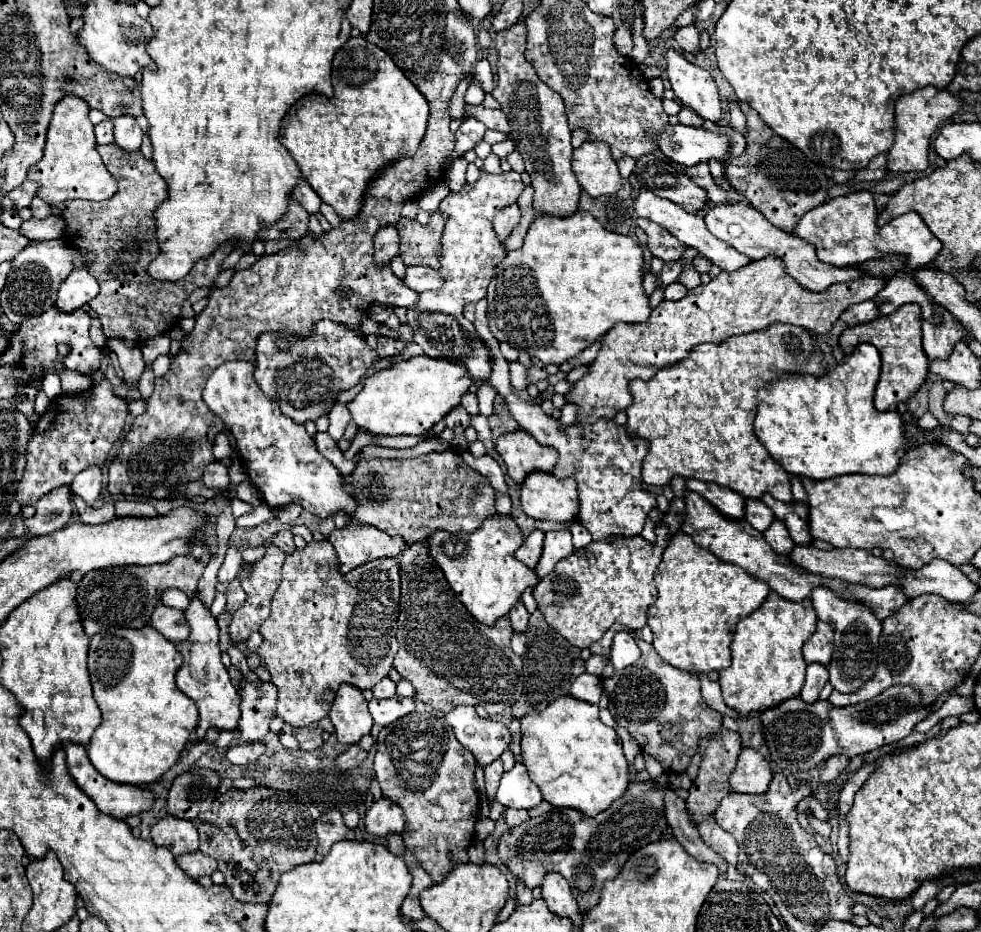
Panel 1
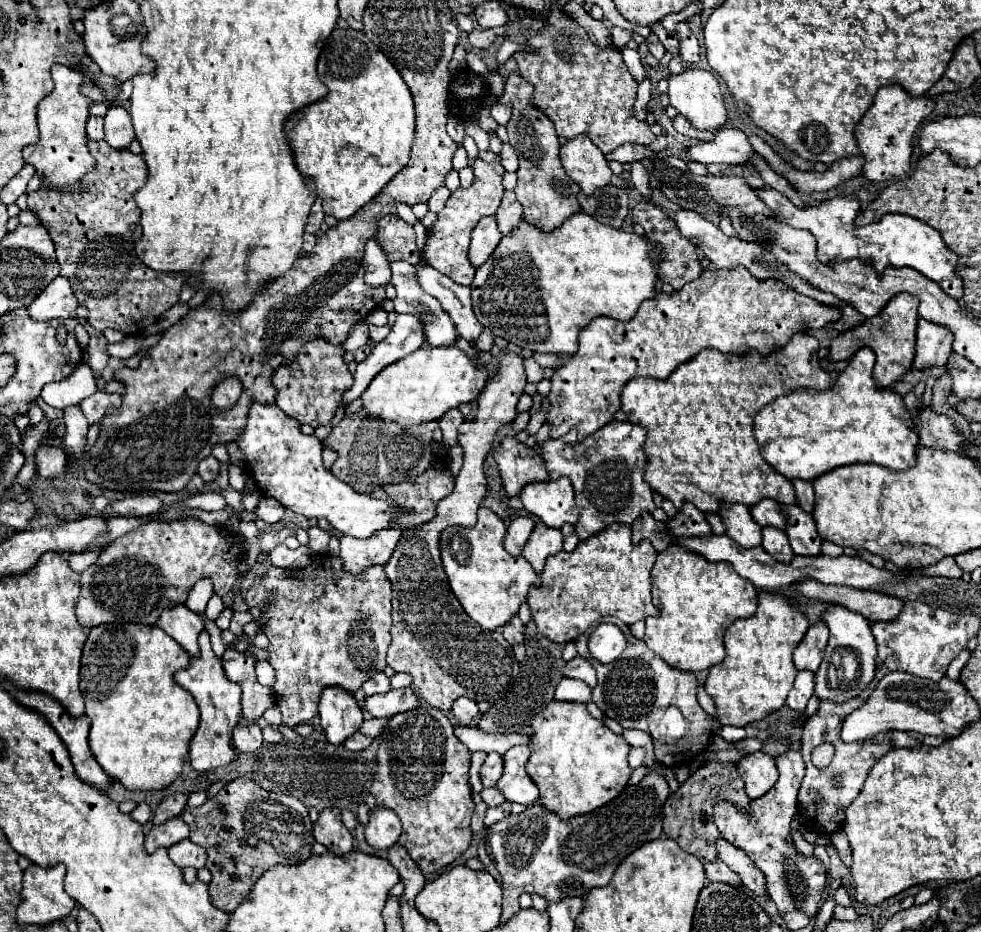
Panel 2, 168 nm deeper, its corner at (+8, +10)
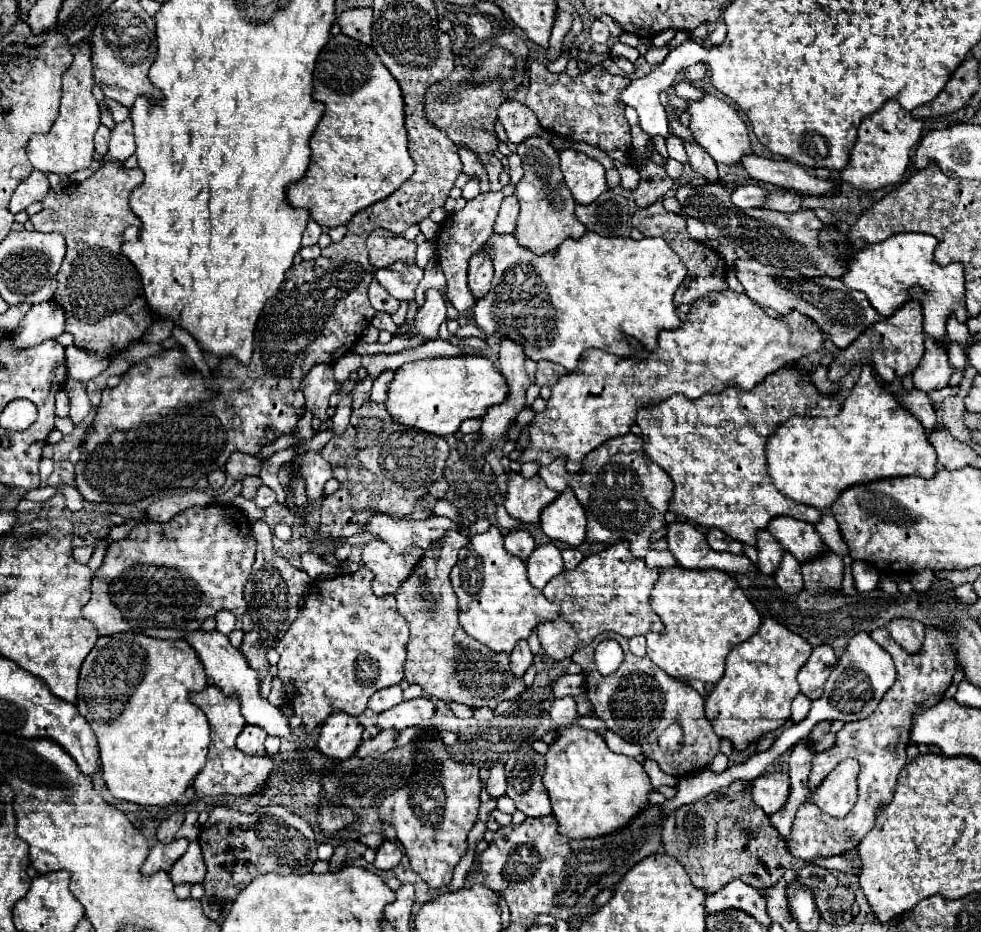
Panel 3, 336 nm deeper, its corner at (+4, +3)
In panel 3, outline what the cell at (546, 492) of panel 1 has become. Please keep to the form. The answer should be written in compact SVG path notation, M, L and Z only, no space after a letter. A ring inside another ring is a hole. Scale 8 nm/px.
M570 488L560 492L558 498L540 512L540 526L552 540L560 540L570 546L580 546L584 542L586 514Z

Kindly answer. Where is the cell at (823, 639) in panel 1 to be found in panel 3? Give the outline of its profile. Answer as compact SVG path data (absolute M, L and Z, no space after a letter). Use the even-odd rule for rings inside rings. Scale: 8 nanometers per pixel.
M828 644L816 646L812 650L808 662L798 672L800 690L806 696L810 696L812 700L820 698L822 696L822 686L824 686L826 678L830 676L830 670L832 670L834 662L836 662L836 654L834 654L832 646L828 646Z

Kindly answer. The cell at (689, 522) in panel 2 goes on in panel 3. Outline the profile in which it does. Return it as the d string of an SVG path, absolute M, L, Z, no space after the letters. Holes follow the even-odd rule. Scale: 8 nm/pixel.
M708 528L708 532L706 532L706 542L710 544L710 548L714 548L714 550L718 550L718 552L742 552L742 544L740 542L736 542L736 540L732 540L730 536L726 536L722 530L714 530L714 528Z

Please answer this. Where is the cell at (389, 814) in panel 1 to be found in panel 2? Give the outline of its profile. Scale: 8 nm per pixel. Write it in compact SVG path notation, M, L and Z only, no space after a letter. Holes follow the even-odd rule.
M376 807L376 811L370 815L370 821L366 825L366 841L374 849L390 849L396 845L398 835L402 833L398 815L390 809Z

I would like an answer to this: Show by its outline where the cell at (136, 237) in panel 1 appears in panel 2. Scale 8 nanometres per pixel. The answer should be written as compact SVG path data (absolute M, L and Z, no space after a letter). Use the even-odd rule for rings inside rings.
M88 141L88 151L96 159L96 165L82 177L78 187L40 187L38 191L28 193L28 209L34 211L40 225L48 229L56 245L60 275L70 277L78 303L88 309L86 321L96 331L116 329L126 335L136 335L144 325L148 327L156 323L166 309L176 305L178 293L184 287L184 277L182 273L150 273L150 269L144 267L134 253L134 243L140 237L140 209L134 203L134 193L146 183L148 171L142 155L134 155L128 149L112 149L106 141ZM130 225L136 229L132 231Z

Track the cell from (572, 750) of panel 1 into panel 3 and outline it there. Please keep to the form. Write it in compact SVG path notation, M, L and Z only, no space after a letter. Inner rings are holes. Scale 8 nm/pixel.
M578 724L560 728L556 740L548 744L542 782L550 794L552 814L558 820L558 832L568 838L596 838L598 834L618 830L618 826L624 826L624 822L630 822L630 818L638 814L638 808L648 802L648 792L652 790L648 774L638 760L612 752L598 732L580 728Z

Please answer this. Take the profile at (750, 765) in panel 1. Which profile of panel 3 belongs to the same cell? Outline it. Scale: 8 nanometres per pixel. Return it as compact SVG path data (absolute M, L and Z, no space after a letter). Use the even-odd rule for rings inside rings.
M782 772L762 774L756 780L752 780L752 798L766 814L780 810L780 806L788 798L788 790L790 790L788 774Z

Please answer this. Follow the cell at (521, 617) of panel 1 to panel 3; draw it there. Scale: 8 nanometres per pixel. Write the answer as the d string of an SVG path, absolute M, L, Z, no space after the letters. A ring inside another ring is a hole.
M520 640L514 646L514 650L510 652L510 668L514 670L514 674L522 676L528 670L530 664L532 664L532 652L528 648L528 642L526 640Z

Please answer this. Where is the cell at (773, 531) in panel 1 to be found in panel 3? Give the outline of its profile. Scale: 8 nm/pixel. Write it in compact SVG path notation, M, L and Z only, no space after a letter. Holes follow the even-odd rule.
M784 552L782 554L782 562L780 566L776 568L774 572L774 580L776 584L786 590L788 594L798 594L802 588L804 588L804 582L802 582L802 574L798 570L800 562L790 554L790 552Z

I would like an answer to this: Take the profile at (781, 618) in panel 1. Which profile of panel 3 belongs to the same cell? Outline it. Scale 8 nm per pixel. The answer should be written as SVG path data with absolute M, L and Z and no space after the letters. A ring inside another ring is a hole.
M764 618L754 636L750 636L748 640L740 642L730 650L730 654L726 656L726 672L706 698L706 718L710 720L714 732L720 738L728 738L734 744L734 748L744 750L748 744L756 742L764 732L772 732L778 726L786 724L790 720L790 704L794 696L800 692L796 674L810 658L810 652L812 652L810 642L796 636L776 620Z

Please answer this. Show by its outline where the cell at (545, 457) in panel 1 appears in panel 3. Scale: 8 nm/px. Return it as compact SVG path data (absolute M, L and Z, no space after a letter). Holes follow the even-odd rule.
M510 470L506 476L508 492L504 498L504 506L508 514L522 522L538 522L542 508L558 496L556 490L546 488L538 474L532 478L524 478L520 472Z

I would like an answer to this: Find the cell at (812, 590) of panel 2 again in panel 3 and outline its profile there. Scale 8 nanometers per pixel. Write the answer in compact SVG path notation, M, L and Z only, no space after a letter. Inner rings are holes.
M894 618L886 624L890 636L908 652L918 652L924 638L924 624L910 618Z

